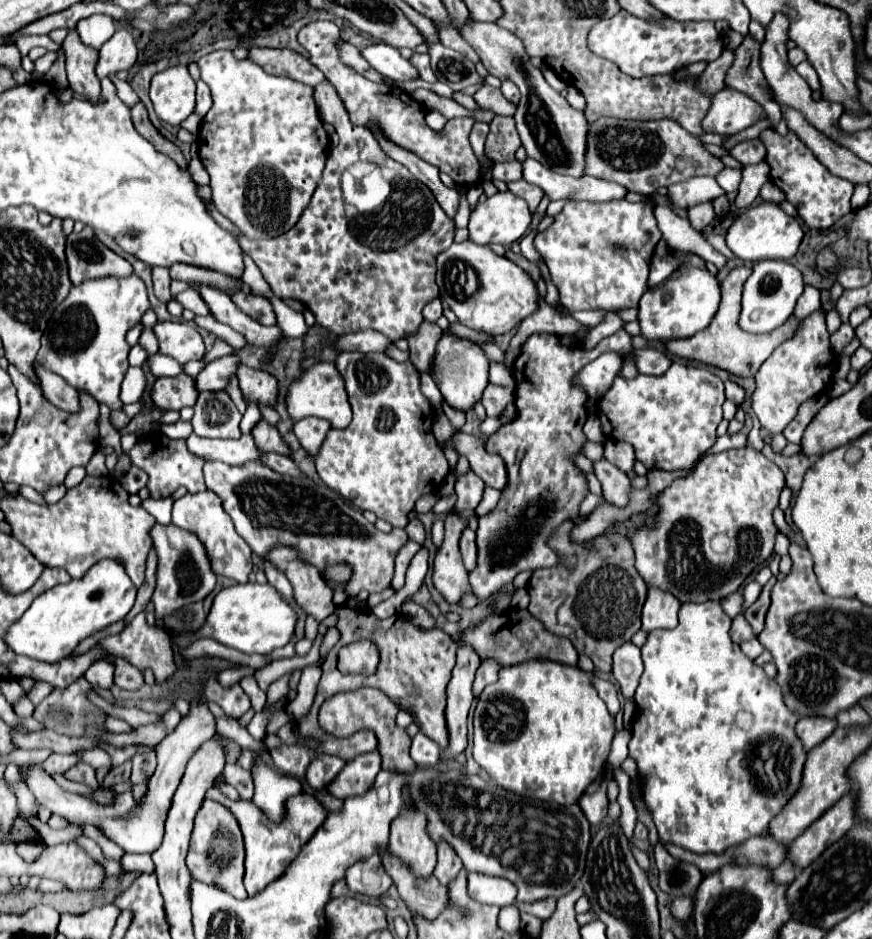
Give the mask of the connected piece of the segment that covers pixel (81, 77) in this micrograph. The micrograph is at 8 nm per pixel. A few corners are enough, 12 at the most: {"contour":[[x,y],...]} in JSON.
{"contour":[[69,31],[61,47],[69,87],[95,101],[101,93],[99,51]]}

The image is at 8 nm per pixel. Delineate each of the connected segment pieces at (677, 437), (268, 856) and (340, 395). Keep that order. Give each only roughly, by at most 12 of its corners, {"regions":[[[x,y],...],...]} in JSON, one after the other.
{"regions":[[[707,369],[617,377],[609,437],[647,469],[691,467],[715,443],[725,389]],[[307,793],[271,821],[253,801],[207,797],[237,817],[249,895],[283,875],[327,809]],[[317,361],[289,387],[295,421],[313,415],[351,423],[343,377]]]}

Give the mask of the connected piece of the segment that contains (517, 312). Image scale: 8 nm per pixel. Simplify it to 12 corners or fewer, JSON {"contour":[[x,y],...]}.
{"contour":[[453,243],[437,285],[461,325],[501,335],[539,309],[533,277]]}

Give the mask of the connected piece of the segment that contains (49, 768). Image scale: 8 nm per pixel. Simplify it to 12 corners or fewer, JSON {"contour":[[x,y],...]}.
{"contour":[[51,753],[41,767],[65,773],[79,761],[75,753]]}

